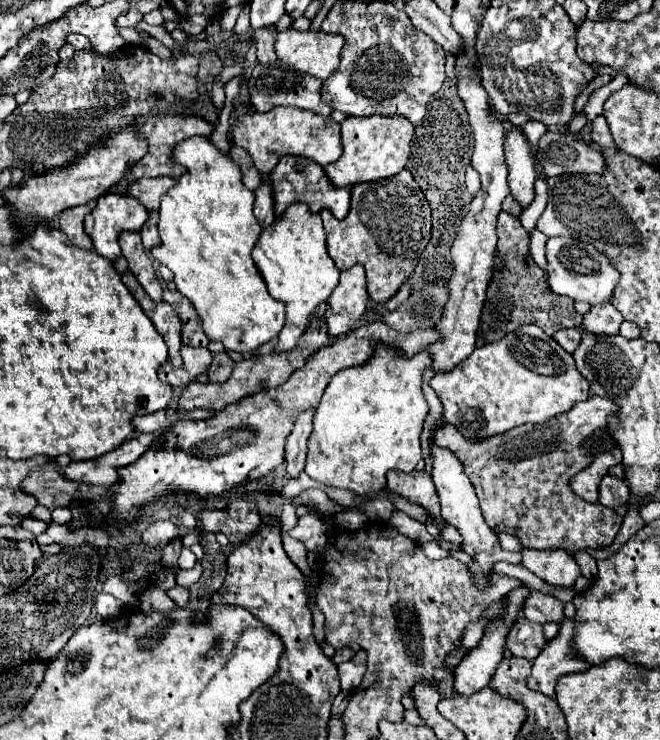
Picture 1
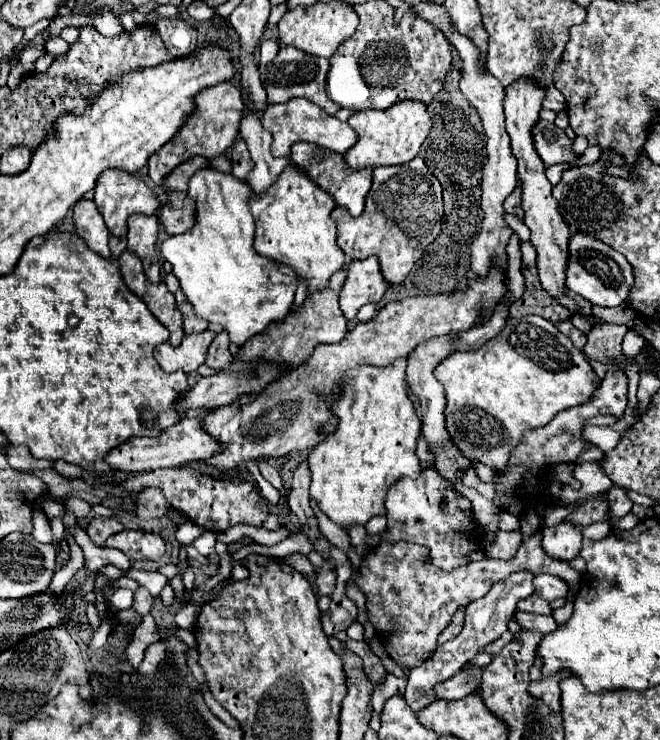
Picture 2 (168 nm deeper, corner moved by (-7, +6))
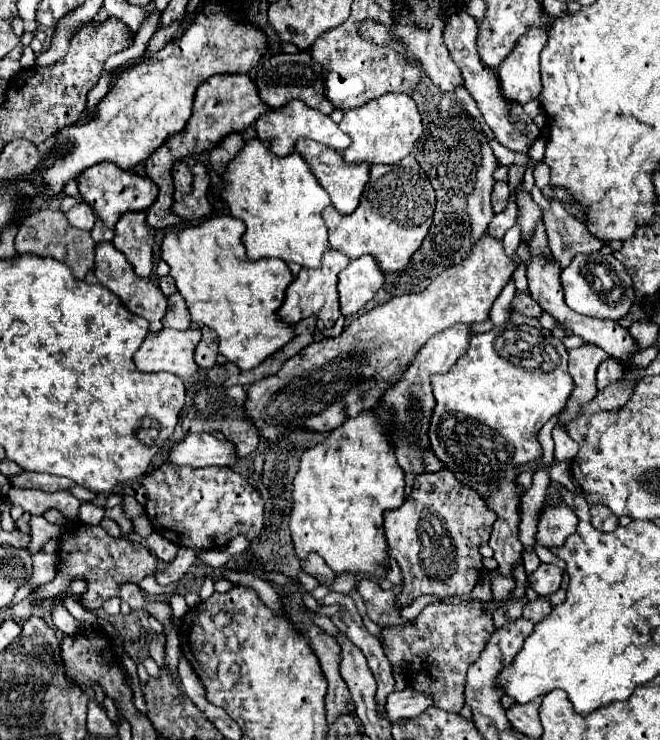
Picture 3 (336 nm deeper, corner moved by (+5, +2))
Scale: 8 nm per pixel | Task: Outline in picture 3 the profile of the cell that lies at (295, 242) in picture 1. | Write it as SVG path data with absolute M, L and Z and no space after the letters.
M246 139L240 153L226 165L222 177L222 199L228 203L230 213L244 221L244 245L248 259L256 261L262 257L280 257L284 261L296 261L304 267L318 267L324 249L328 247L328 231L322 219L322 211L330 205L328 193L316 181L316 175L310 171L310 165L298 153L290 153L286 157L278 157L270 153L270 145L266 139Z

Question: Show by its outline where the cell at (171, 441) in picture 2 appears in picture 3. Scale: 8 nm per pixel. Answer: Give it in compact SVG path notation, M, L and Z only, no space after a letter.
M208 433L208 435L186 435L170 449L168 461L190 467L208 467L208 465L234 467L240 461L240 457L234 451L232 443L220 441Z

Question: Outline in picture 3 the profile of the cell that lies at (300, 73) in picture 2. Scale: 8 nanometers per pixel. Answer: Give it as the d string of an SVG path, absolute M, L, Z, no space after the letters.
M300 51L294 55L288 53L280 53L274 55L270 59L266 59L262 63L262 67L258 67L256 71L256 83L260 89L260 97L272 107L272 109L280 109L286 103L290 103L292 99L300 99L306 105L322 111L324 115L330 115L336 107L332 105L332 101L326 97L326 89L324 89L324 73L322 73L322 65L316 63L308 51Z

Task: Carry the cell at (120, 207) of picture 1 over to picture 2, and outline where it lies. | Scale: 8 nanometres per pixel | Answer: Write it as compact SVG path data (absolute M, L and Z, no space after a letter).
M104 171L96 183L94 203L100 215L106 221L106 227L112 237L126 237L126 219L134 213L154 215L160 207L160 199L146 187L146 183L134 175L124 175L124 171Z

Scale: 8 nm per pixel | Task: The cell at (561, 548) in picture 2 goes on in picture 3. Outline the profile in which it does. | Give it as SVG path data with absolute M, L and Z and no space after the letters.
M564 499L552 501L542 509L536 539L546 547L560 545L566 541L568 535L576 531L576 525L578 525L578 517L574 509Z

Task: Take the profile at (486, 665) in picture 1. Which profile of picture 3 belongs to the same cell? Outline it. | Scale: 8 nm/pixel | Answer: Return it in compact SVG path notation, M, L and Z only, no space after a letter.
M406 687L404 691L394 691L392 695L386 697L384 711L386 711L386 719L390 723L396 723L400 719L412 719L420 715L430 705L432 705L432 699L428 699L428 695L420 695Z

